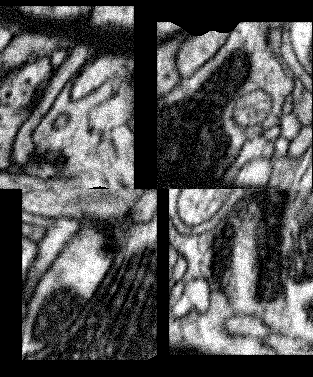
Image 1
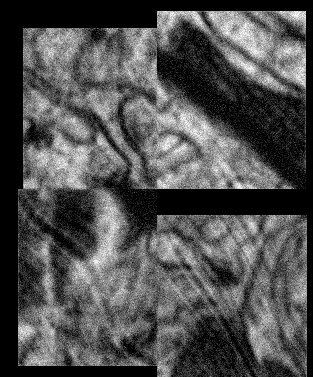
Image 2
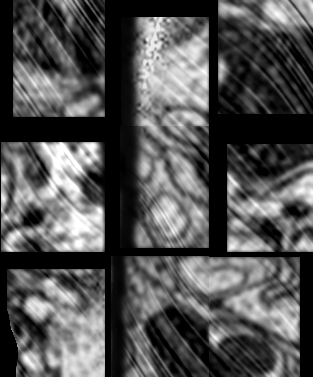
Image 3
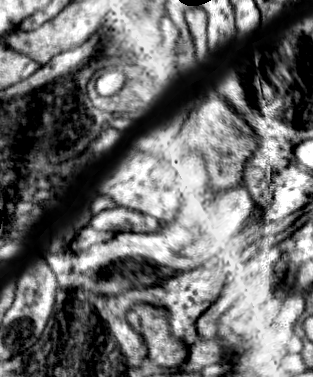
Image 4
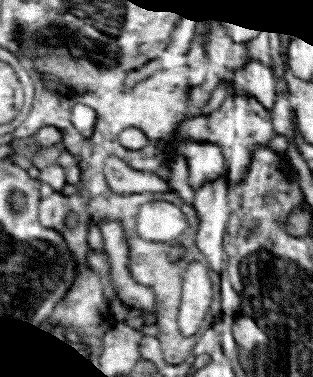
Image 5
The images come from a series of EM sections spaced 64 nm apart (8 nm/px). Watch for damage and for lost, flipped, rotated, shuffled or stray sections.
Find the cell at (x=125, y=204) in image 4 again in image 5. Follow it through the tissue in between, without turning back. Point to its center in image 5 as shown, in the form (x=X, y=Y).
(x=207, y=160)

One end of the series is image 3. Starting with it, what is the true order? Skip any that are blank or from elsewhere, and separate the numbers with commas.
3, 5, 1, 2, 4

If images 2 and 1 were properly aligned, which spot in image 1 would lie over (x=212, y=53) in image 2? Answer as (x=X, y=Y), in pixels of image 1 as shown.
(x=222, y=69)

